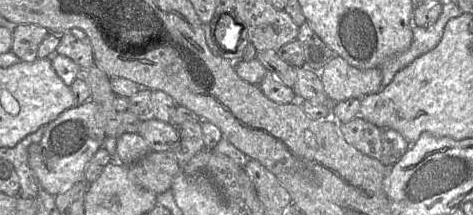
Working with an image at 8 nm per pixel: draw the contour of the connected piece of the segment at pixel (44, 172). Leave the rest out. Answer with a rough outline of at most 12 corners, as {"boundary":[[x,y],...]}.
{"boundary":[[90,100],[47,124],[30,166],[55,196],[84,180],[105,138]]}

